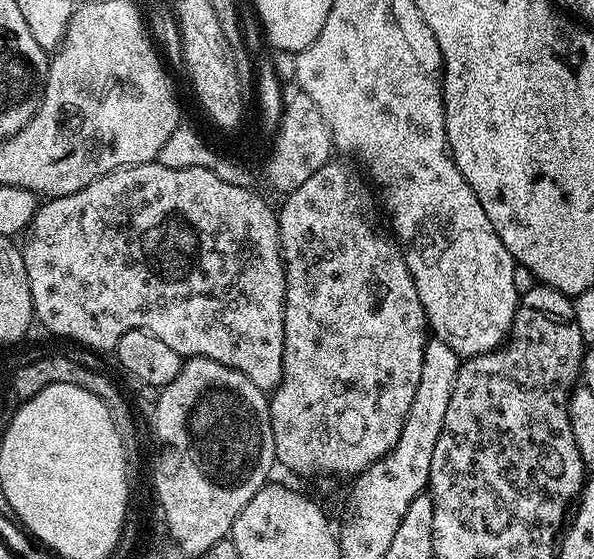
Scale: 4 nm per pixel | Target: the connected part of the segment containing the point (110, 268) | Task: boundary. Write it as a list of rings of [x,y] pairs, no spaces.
[[[159,162],[132,164],[128,168],[117,168],[116,171],[108,173],[108,175],[98,178],[94,182],[90,182],[85,188],[78,190],[74,194],[53,196],[45,199],[37,207],[31,225],[27,229],[27,236],[28,241],[22,244],[22,251],[24,253],[24,265],[26,266],[26,278],[30,282],[32,310],[38,324],[41,324],[46,331],[53,332],[56,336],[65,336],[68,340],[77,340],[78,343],[85,344],[88,348],[108,348],[108,350],[112,350],[115,349],[118,338],[122,338],[122,334],[126,334],[130,330],[142,330],[143,332],[154,334],[154,338],[162,338],[162,342],[166,342],[166,346],[170,346],[170,350],[174,350],[182,358],[191,358],[193,356],[210,358],[214,362],[222,362],[222,366],[230,366],[234,370],[246,374],[246,378],[250,378],[250,382],[254,382],[254,386],[258,386],[265,394],[271,393],[280,384],[280,379],[282,378],[282,350],[284,349],[284,257],[280,254],[280,231],[278,230],[277,209],[275,207],[271,208],[256,193],[256,190],[243,188],[242,186],[230,186],[230,182],[222,182],[222,178],[218,178],[218,174],[214,174],[205,168],[171,168]]]

